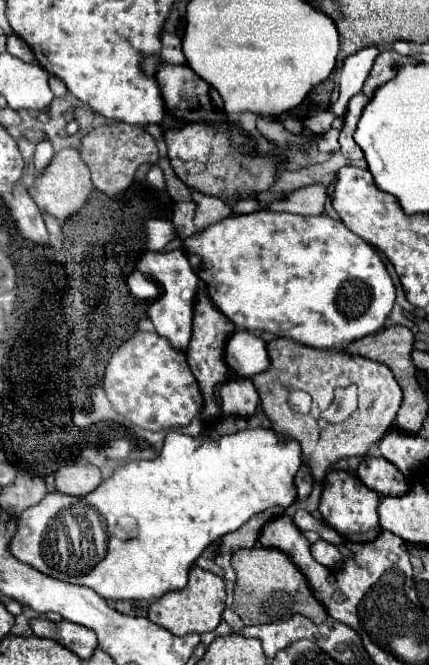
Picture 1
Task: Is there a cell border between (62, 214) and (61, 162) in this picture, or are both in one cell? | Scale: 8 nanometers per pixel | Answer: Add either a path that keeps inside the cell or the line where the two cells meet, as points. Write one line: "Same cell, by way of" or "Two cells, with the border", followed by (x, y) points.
Same cell, by way of (64, 188)

